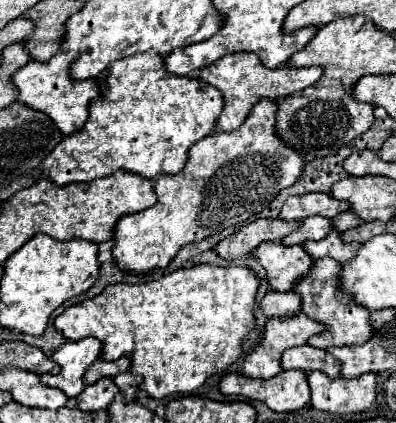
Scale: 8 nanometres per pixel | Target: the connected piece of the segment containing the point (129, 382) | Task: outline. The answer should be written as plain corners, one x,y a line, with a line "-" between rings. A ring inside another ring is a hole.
126,371
126,373
122,373
122,375
116,375
116,377
114,377
114,383
116,383
118,389
122,391
124,401
130,403
130,401
136,399
136,391
138,391
140,385
142,385
142,377

